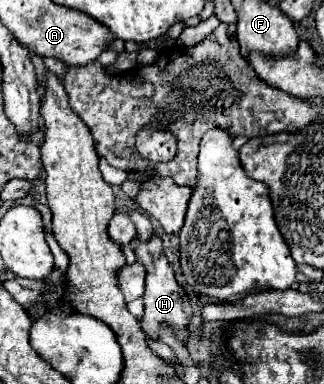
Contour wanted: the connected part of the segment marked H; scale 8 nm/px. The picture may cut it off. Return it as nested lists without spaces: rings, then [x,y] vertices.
[[[154,236],[148,242],[134,242],[136,260],[146,266],[146,292],[144,292],[144,316],[140,320],[140,328],[150,340],[160,340],[160,328],[168,326],[174,336],[186,344],[188,342],[188,324],[192,318],[192,304],[186,290],[176,282],[174,270],[162,254],[162,240]]]

